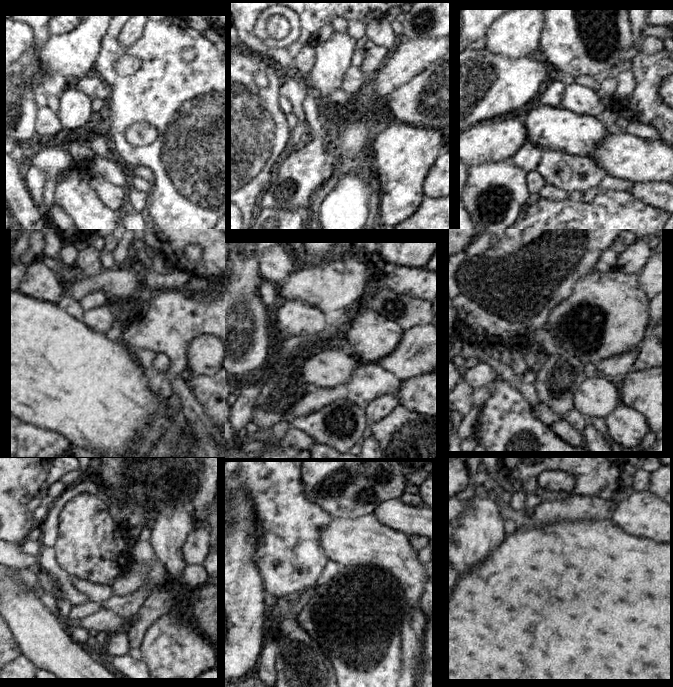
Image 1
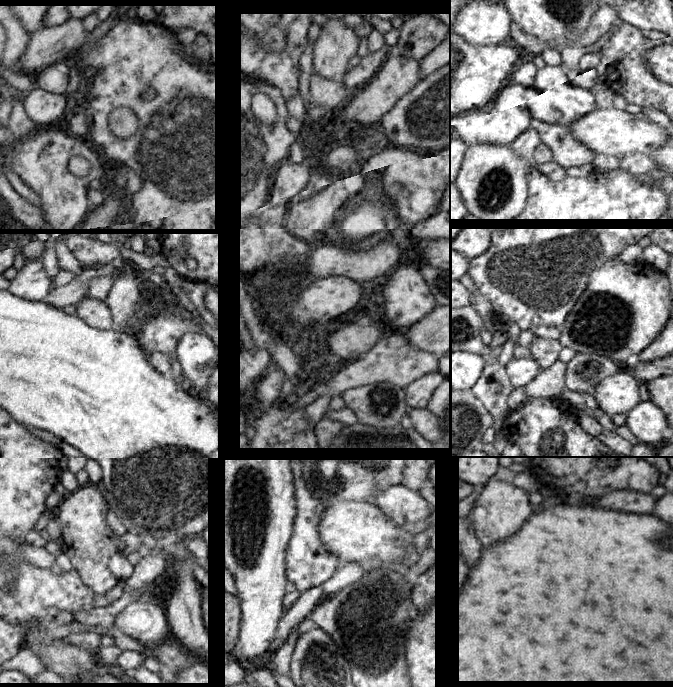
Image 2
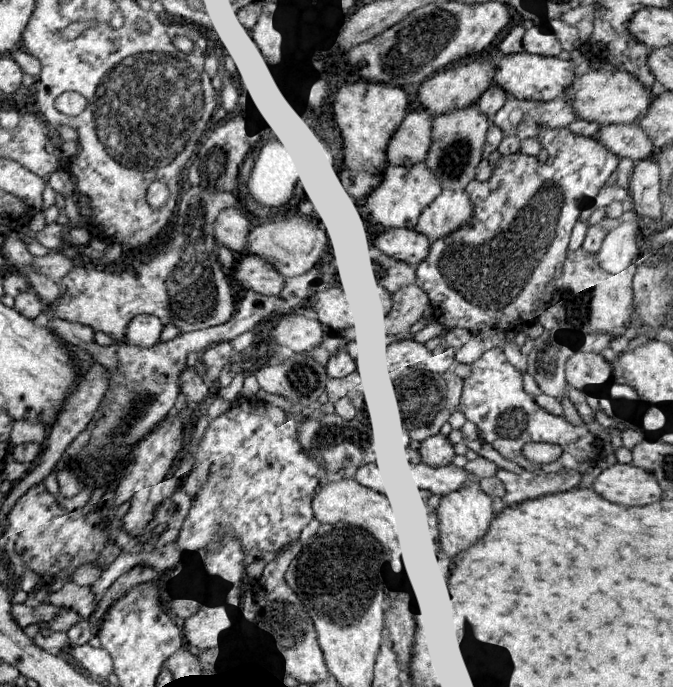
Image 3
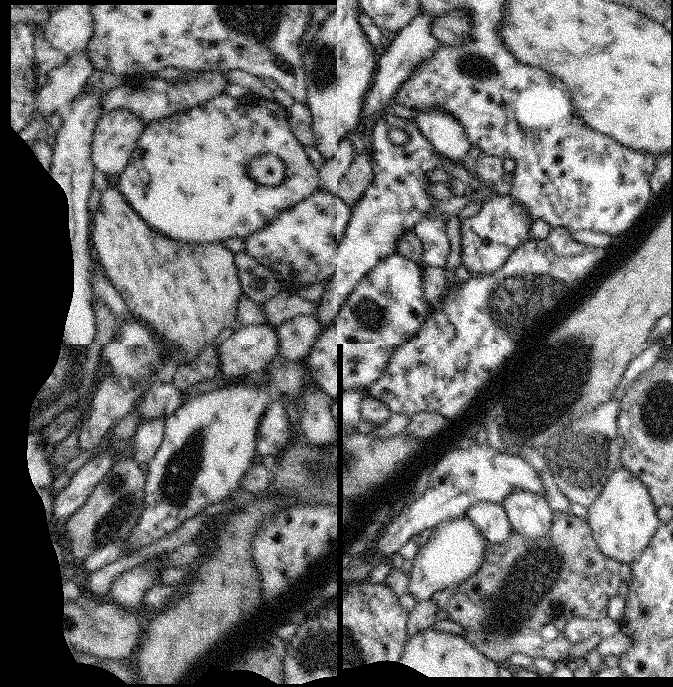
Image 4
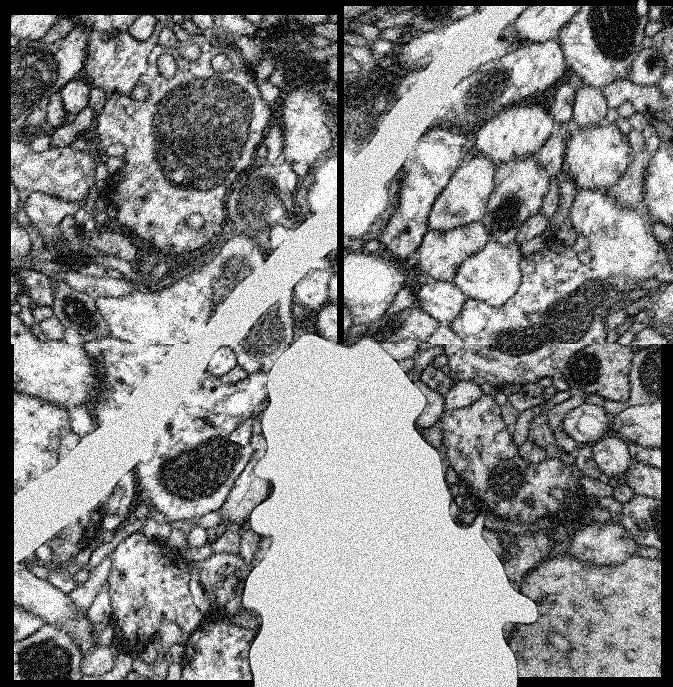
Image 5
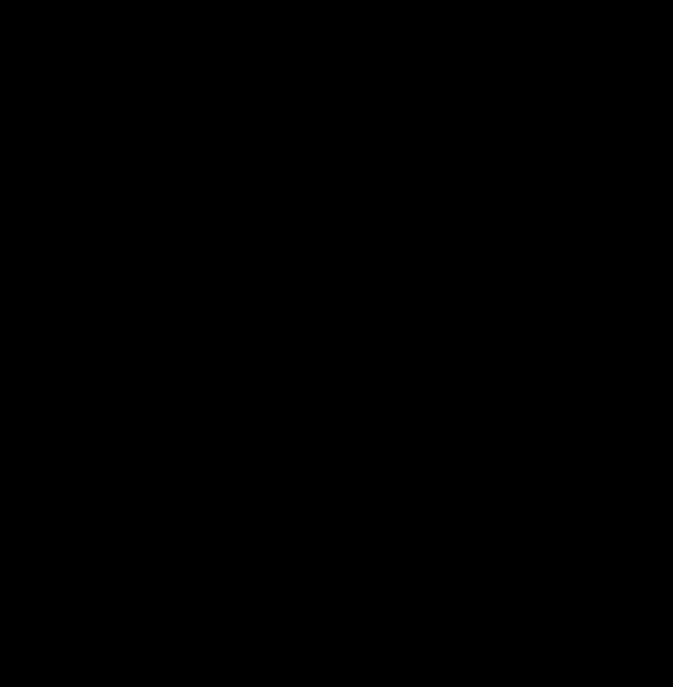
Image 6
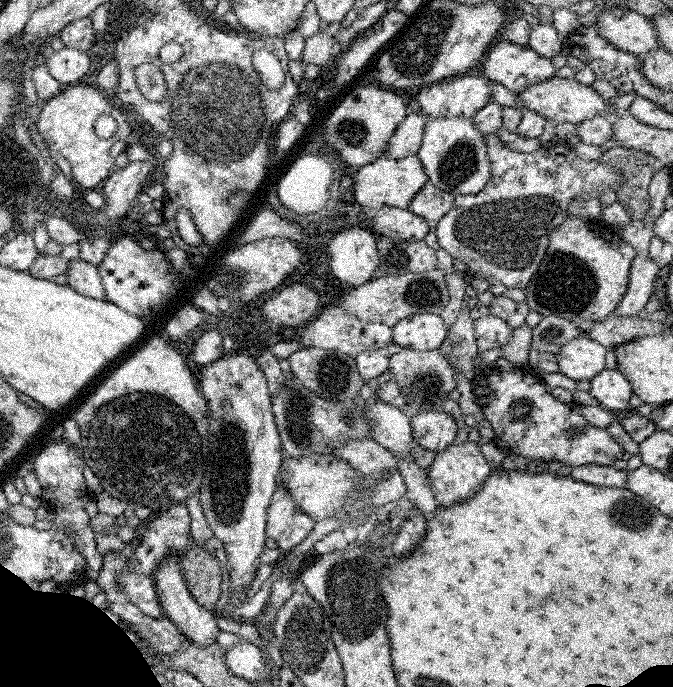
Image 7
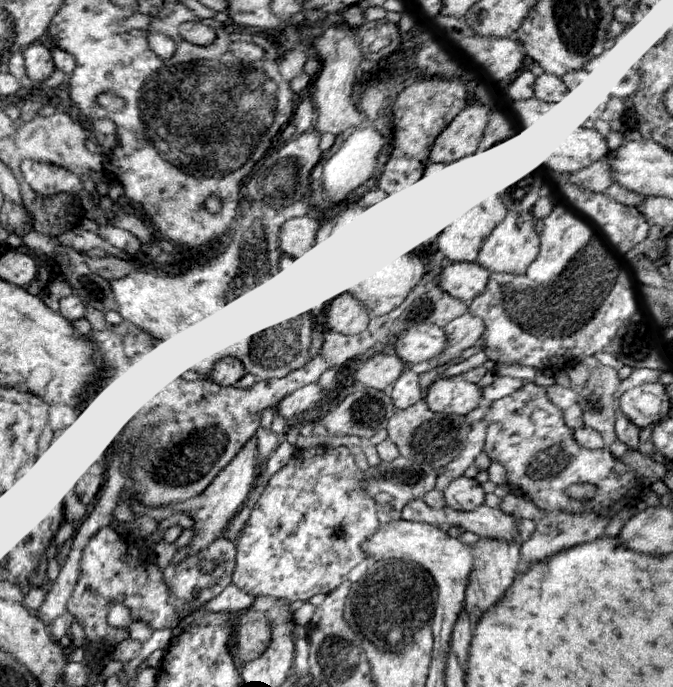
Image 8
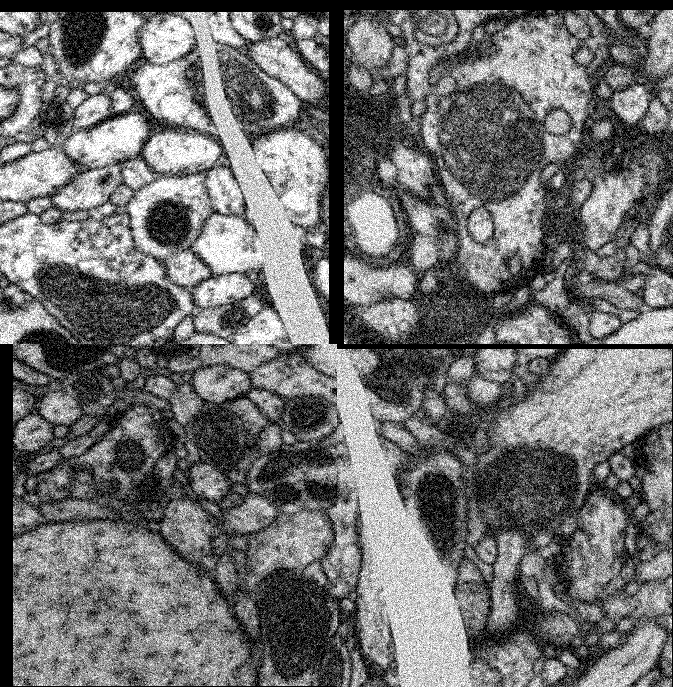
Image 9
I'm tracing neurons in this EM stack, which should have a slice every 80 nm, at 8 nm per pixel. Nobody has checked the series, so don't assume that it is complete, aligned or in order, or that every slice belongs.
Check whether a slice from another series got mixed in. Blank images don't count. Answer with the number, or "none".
4

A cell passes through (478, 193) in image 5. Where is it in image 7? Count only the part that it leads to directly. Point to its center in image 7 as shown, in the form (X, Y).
(406, 142)

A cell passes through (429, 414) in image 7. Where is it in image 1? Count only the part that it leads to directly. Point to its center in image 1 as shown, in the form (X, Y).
(453, 476)

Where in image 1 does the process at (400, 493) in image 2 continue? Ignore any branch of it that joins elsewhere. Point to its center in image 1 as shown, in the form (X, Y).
(410, 521)

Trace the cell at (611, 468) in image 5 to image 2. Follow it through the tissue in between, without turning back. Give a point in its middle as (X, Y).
(646, 421)

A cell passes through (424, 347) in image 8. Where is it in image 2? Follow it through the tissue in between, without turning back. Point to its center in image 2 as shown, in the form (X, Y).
(408, 299)

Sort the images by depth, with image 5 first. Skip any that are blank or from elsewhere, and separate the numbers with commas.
5, 8, 3, 1, 9, 2, 7

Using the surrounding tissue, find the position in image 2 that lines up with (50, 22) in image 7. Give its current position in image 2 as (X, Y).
(28, 65)

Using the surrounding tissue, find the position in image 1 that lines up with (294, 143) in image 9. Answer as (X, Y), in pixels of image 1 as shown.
(395, 141)

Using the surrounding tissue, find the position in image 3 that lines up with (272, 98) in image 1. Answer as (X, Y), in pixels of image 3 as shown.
(199, 68)

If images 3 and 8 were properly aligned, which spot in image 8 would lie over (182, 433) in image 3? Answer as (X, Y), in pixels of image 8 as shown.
(250, 477)

